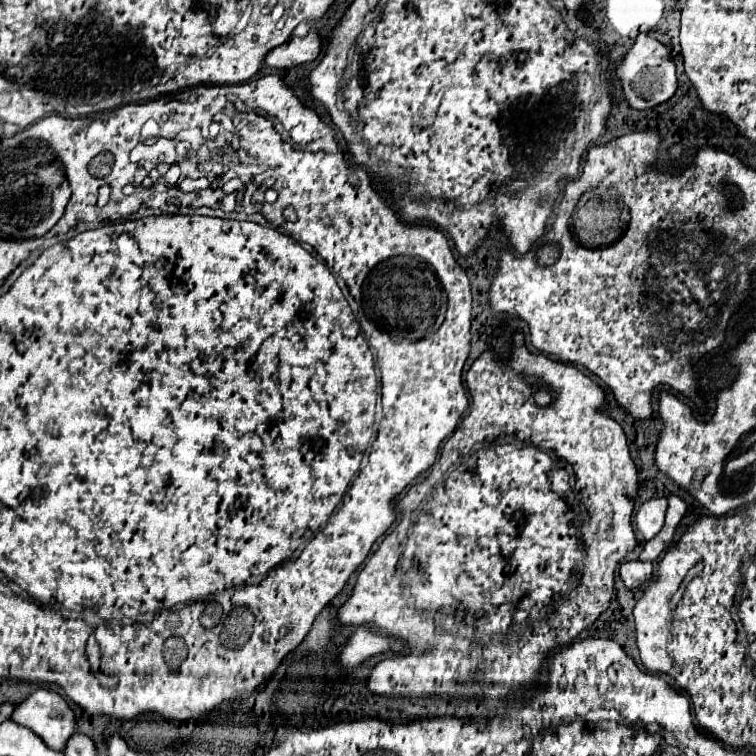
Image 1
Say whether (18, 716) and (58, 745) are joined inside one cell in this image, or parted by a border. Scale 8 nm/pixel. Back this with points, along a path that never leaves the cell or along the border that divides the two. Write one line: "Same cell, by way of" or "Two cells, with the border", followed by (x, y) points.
Same cell, by way of (57, 741)

